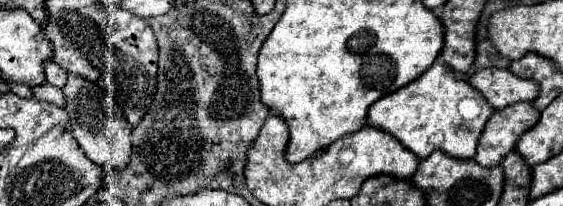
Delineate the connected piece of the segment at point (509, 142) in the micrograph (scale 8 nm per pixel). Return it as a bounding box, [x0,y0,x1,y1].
[475,102,539,168]

